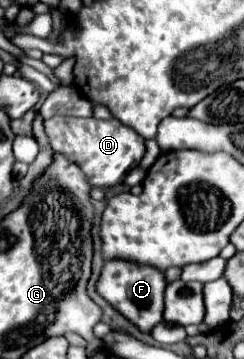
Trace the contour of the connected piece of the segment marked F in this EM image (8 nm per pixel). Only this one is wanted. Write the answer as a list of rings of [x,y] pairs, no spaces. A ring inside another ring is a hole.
[[[105,261],[103,271],[95,283],[95,291],[125,319],[129,319],[139,331],[149,333],[157,323],[163,321],[163,289],[165,277],[153,267],[137,267],[127,261]]]

